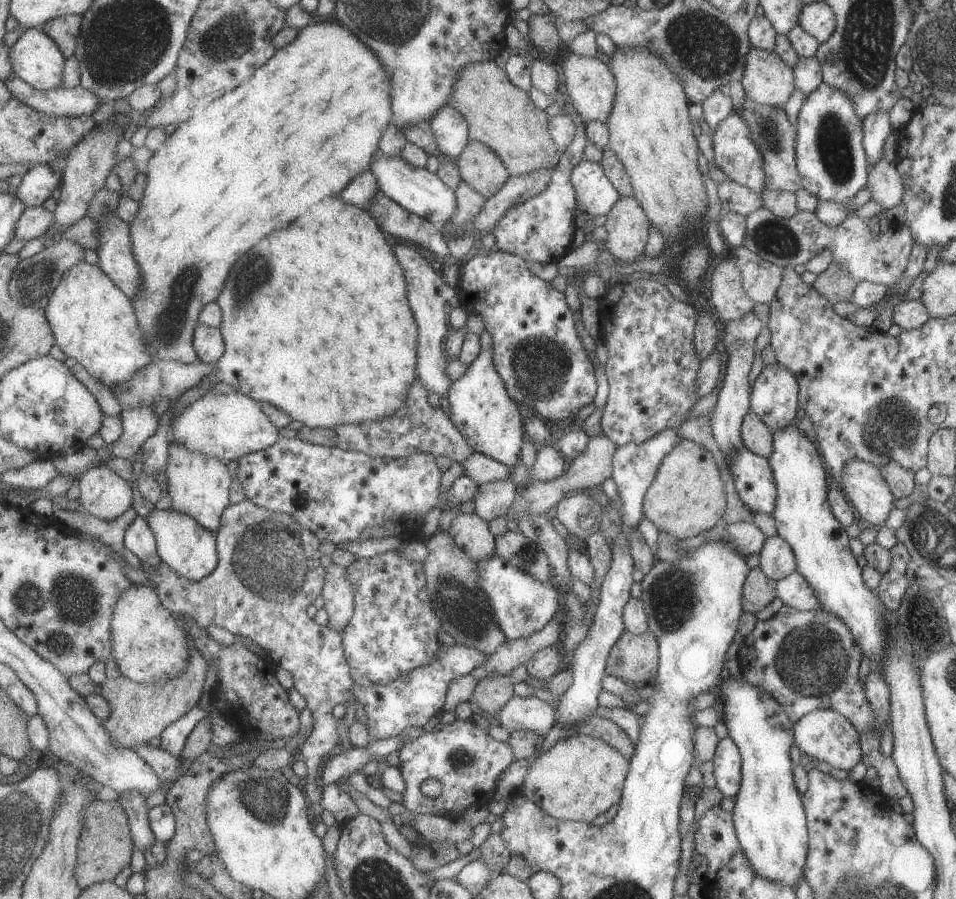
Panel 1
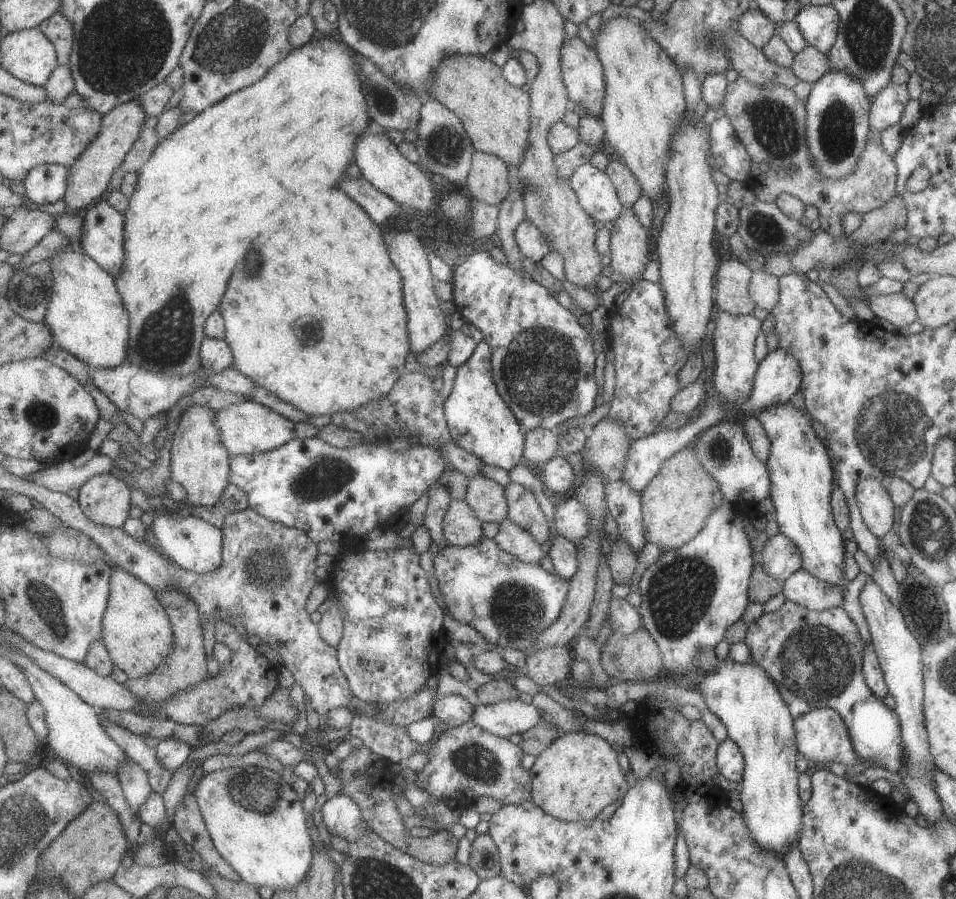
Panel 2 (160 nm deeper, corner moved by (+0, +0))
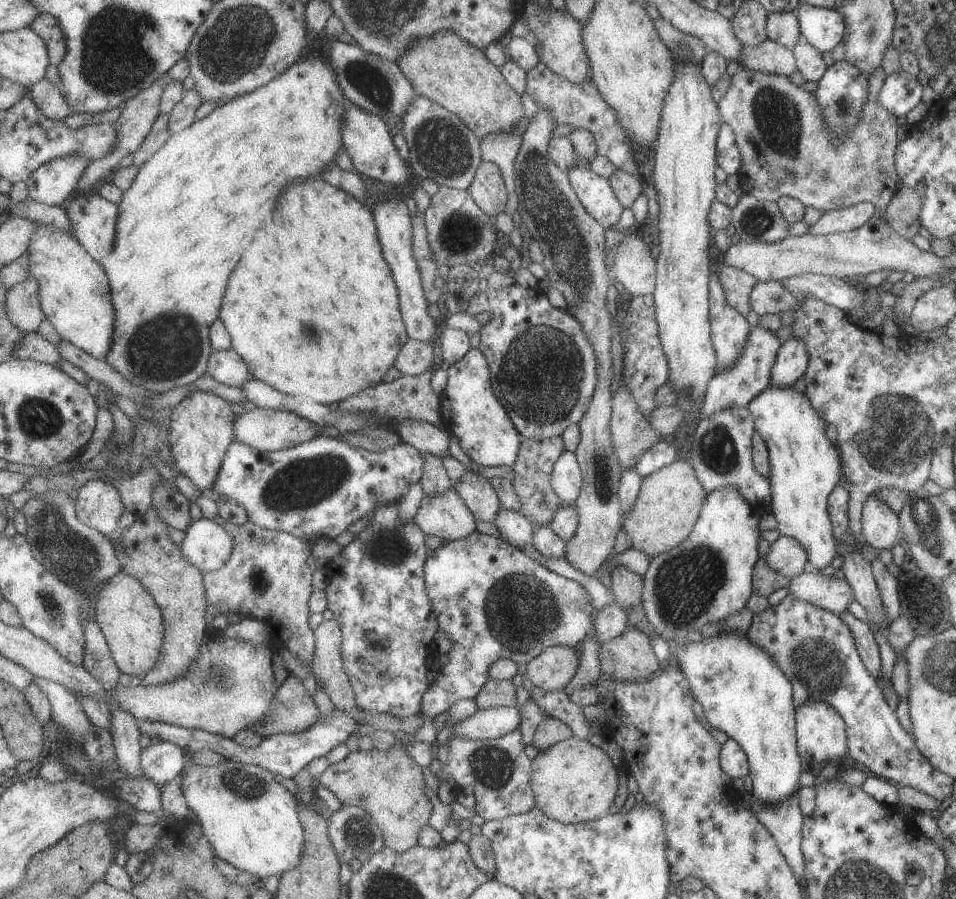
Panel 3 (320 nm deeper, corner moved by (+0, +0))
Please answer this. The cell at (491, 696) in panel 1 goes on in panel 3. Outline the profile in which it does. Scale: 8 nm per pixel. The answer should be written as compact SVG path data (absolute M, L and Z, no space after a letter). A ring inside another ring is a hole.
M488 678L473 699L479 710L493 707L517 707L515 686L511 683L511 680Z

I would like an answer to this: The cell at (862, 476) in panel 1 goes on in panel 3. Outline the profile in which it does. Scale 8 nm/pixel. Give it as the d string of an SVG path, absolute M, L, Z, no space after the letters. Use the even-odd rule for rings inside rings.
M873 495L864 502L861 511L860 529L866 544L877 550L889 551L900 539L900 522L884 502Z

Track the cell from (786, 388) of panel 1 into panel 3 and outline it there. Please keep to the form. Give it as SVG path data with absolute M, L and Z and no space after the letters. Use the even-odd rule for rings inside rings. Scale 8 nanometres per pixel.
M797 337L784 341L777 349L770 372L770 384L774 387L789 387L804 374L808 365L805 343Z

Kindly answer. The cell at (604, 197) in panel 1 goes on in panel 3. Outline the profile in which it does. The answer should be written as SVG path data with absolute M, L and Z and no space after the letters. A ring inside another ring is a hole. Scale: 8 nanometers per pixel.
M587 165L575 166L566 175L589 216L604 229L615 226L623 208L615 198L608 179L597 176Z

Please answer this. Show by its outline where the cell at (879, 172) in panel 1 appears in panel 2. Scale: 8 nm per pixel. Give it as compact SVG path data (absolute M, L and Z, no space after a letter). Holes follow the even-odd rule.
M738 76L732 83L726 84L720 113L729 119L749 155L750 172L745 183L756 198L773 203L780 193L796 196L804 205L818 210L820 228L834 237L845 235L840 225L842 214L855 211L863 215L883 206L896 195L896 162L883 150L880 132L877 131L868 131L864 149L852 173L838 179L818 175L805 140L804 102L786 86L773 81L762 85L751 84L745 77Z

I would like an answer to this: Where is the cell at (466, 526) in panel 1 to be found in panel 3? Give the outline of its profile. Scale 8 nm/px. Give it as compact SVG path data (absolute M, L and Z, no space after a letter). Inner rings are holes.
M451 486L435 496L424 495L412 519L421 532L441 540L464 539L475 531L475 517Z

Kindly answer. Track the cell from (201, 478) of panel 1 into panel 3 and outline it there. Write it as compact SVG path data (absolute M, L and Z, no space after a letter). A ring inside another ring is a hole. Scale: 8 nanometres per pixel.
M197 389L172 410L170 445L174 454L174 466L203 494L211 494L212 486L219 479L225 455L236 439L234 426L238 416L235 416L231 403L214 392Z

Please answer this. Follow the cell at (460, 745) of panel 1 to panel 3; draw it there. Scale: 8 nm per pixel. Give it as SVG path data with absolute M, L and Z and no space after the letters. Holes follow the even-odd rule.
M519 727L496 739L472 741L467 737L449 738L447 746L448 760L441 764L438 783L444 779L453 780L454 790L471 787L476 798L474 810L484 821L520 815L535 807L530 787L532 760L523 751L525 745L521 742Z

